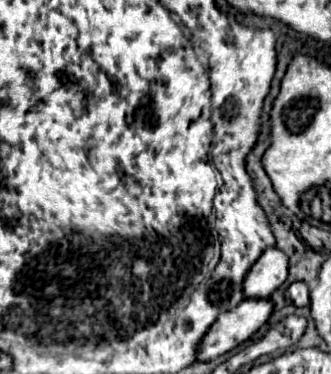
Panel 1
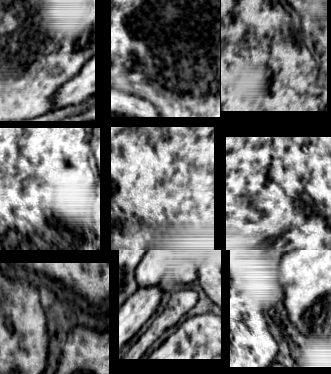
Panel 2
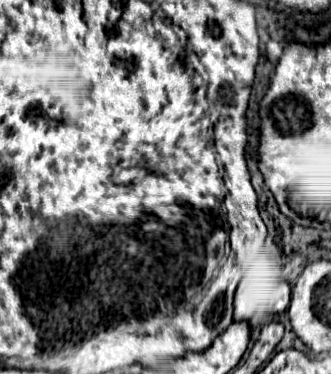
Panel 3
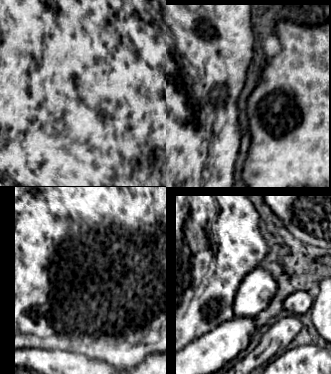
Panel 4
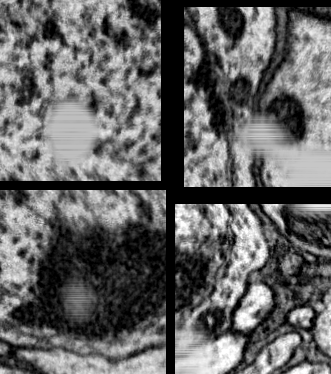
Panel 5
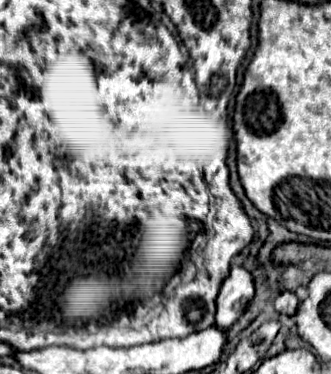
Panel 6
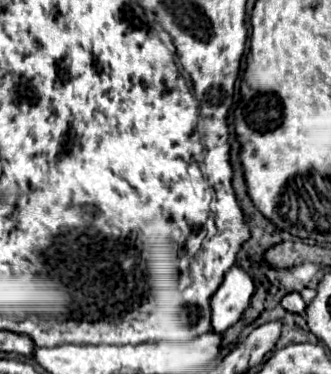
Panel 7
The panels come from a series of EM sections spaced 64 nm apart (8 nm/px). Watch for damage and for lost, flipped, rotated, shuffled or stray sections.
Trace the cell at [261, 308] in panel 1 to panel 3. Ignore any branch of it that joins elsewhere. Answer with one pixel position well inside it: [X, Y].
[226, 354]

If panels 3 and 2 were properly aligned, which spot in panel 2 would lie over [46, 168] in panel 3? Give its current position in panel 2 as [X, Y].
[155, 182]

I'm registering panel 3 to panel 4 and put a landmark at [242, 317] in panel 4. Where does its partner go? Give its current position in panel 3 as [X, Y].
[233, 330]

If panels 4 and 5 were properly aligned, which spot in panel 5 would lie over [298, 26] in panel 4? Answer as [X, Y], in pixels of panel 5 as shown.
[322, 33]

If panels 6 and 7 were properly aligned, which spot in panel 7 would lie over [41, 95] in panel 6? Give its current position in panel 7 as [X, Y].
[45, 101]

